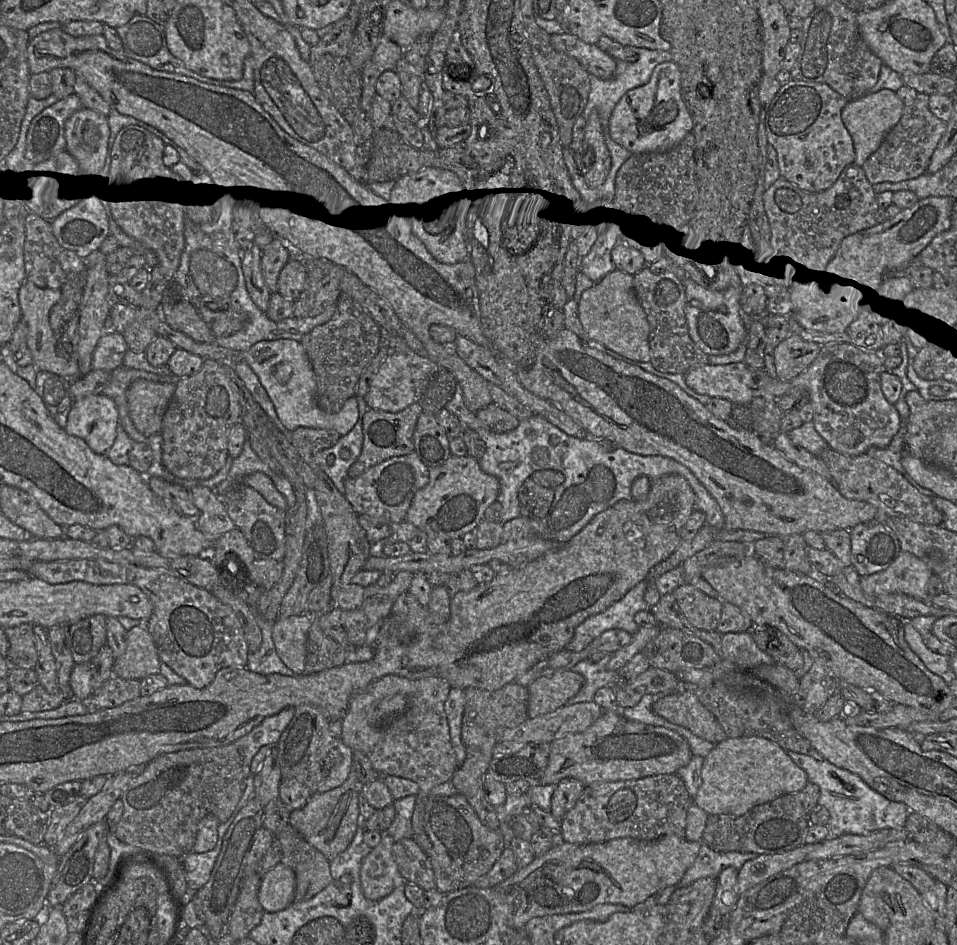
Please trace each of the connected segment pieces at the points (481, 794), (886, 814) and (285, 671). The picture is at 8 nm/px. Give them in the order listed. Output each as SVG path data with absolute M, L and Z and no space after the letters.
M516 682L509 683L495 691L468 687L463 692L466 703L462 718L461 738L465 746L466 757L455 770L450 782L459 793L466 797L485 826L491 830L499 830L498 815L494 806L487 800L483 779L493 759L493 748L497 743L497 737L504 730L515 728L528 719L529 692L527 687Z
M787 751L794 763L803 769L810 782L820 788L818 804L825 807L830 819L827 824L828 839L846 834L867 835L886 828L905 828L910 810L905 804L890 801L872 788L861 777L839 768L826 759L818 761L810 756Z
M256 615L256 622L261 630L262 641L257 651L249 652L246 668L251 672L262 675L296 675L281 661L277 654L272 639L274 622L265 620L258 615Z

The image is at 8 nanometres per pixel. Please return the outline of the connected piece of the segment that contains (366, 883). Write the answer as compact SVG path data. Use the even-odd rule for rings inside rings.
M382 833L381 842L362 861L361 887L364 896L370 900L380 900L407 882L393 856L394 843L395 840L390 835Z

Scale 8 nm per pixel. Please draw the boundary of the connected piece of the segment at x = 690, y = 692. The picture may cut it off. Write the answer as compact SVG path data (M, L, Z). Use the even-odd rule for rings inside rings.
M680 687L658 698L652 705L652 711L715 745L727 739L715 716L701 704L692 687Z

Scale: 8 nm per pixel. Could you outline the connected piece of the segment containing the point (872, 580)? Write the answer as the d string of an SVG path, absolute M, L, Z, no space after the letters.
M901 551L888 568L860 577L859 584L868 595L902 593L917 600L926 600L927 584L932 575L925 562L909 552Z

